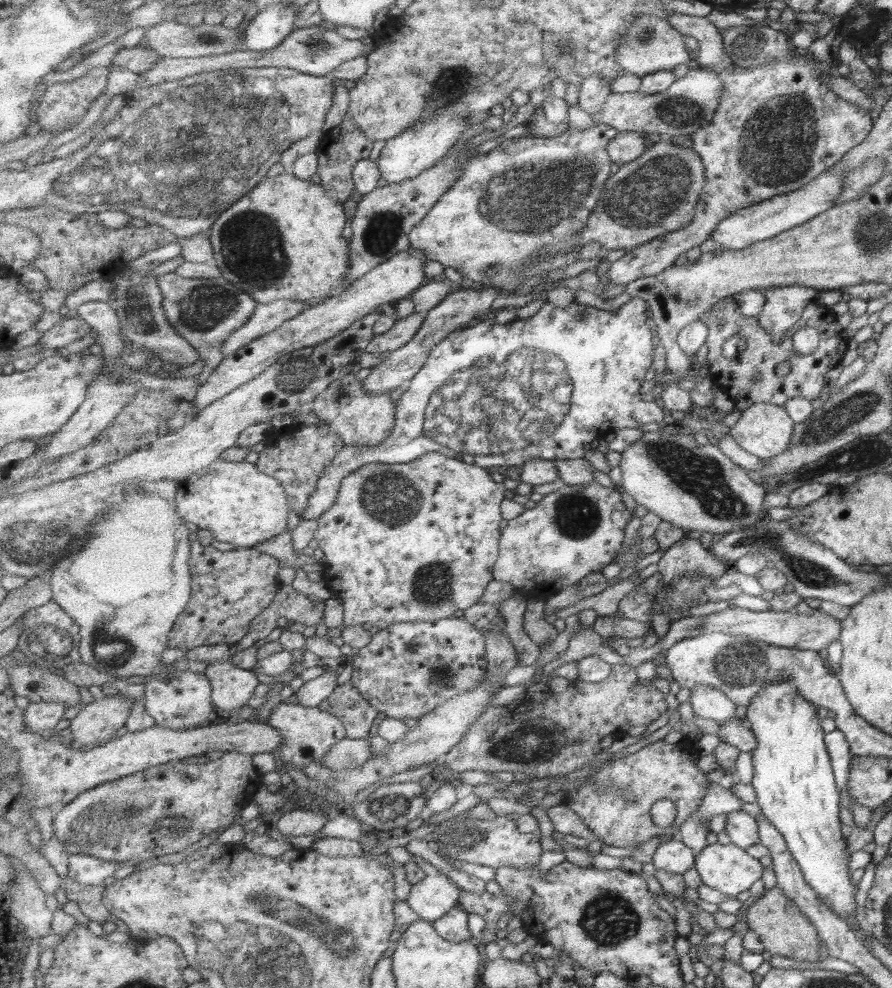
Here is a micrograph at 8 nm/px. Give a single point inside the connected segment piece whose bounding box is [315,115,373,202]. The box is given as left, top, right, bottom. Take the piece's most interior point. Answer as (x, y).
(342, 146)

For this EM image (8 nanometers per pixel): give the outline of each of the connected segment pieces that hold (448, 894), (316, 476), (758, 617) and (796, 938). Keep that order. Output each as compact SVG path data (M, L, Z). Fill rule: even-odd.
M412 855L413 863L419 864L425 870L427 877L413 884L409 898L405 900L419 918L426 921L436 921L443 918L452 908L460 907L461 888L437 866L427 862L421 856Z
M319 424L305 425L296 432L295 428L289 432L275 432L266 443L266 447L259 452L256 465L265 474L273 475L281 481L281 485L289 493L290 507L300 516L301 512L305 512L311 506L309 500L317 492L317 484L325 474L327 466L331 466L331 462L345 446L341 436L328 427Z
M725 608L715 614L706 616L703 625L687 637L697 637L704 632L723 632L747 637L748 640L761 640L763 644L791 648L792 650L819 651L827 649L833 642L838 641L842 622L833 616L825 614L820 608L814 608L808 614L799 614L794 609L788 611L753 612L744 608Z
M776 886L763 890L763 896L746 910L747 929L753 930L765 951L799 962L815 962L819 958L819 940L815 927Z

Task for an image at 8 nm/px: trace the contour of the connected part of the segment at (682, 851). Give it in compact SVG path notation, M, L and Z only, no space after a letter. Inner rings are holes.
M674 838L661 842L656 849L652 864L658 870L672 871L675 874L685 874L695 868L696 854L682 840Z

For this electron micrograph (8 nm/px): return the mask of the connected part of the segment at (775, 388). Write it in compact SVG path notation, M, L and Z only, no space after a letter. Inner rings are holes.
M732 297L721 298L719 302L716 302L708 310L707 317L703 321L708 328L704 344L707 347L706 358L711 382L727 394L733 402L734 416L757 402L769 402L782 407L789 398L799 396L799 398L811 401L820 397L826 391L825 387L830 383L827 372L840 362L848 342L847 335L843 336L841 326L839 326L839 334L835 332L833 326L827 326L825 332L827 334L831 332L831 338L835 336L841 340L821 340L819 338L819 344L817 343L817 347L811 354L801 355L797 351L791 350L791 342L771 342L769 334L759 327L757 318L743 316ZM733 334L745 339L745 348L736 357L723 357L723 341ZM788 361L791 367L789 367L787 374L781 377L775 375L775 366L779 362Z

